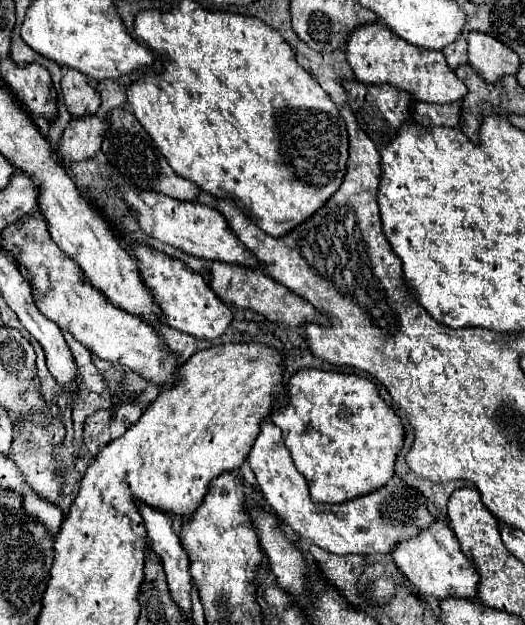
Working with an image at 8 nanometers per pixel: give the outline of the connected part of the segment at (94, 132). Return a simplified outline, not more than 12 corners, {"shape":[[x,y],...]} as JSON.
{"shape":[[106,116],[74,118],[64,130],[62,164],[94,158],[106,132]]}

